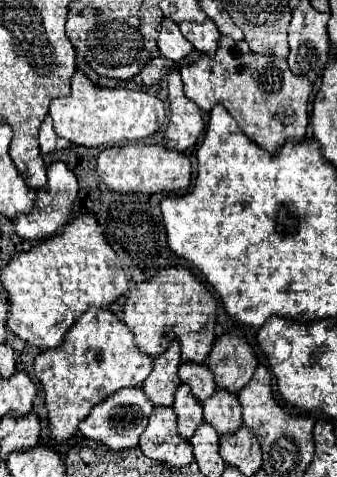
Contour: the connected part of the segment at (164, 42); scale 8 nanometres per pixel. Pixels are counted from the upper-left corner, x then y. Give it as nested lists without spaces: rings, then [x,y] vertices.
[[[163,19],[163,23],[161,23],[157,47],[159,47],[161,55],[171,61],[181,61],[183,57],[193,53],[193,45],[181,35],[179,25],[173,21],[167,21],[167,19]]]

